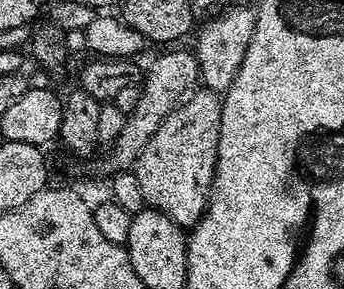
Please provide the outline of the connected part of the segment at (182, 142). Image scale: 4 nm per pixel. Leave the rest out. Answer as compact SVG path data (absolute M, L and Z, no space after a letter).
M206 88L196 89L176 106L175 111L159 125L157 132L153 132L149 144L145 144L145 148L139 153L139 159L136 160L133 167L133 173L143 193L144 203L150 209L160 210L162 214L167 214L169 220L173 220L178 226L194 227L199 217L207 211L211 181L215 179L222 107L223 103L216 91Z

